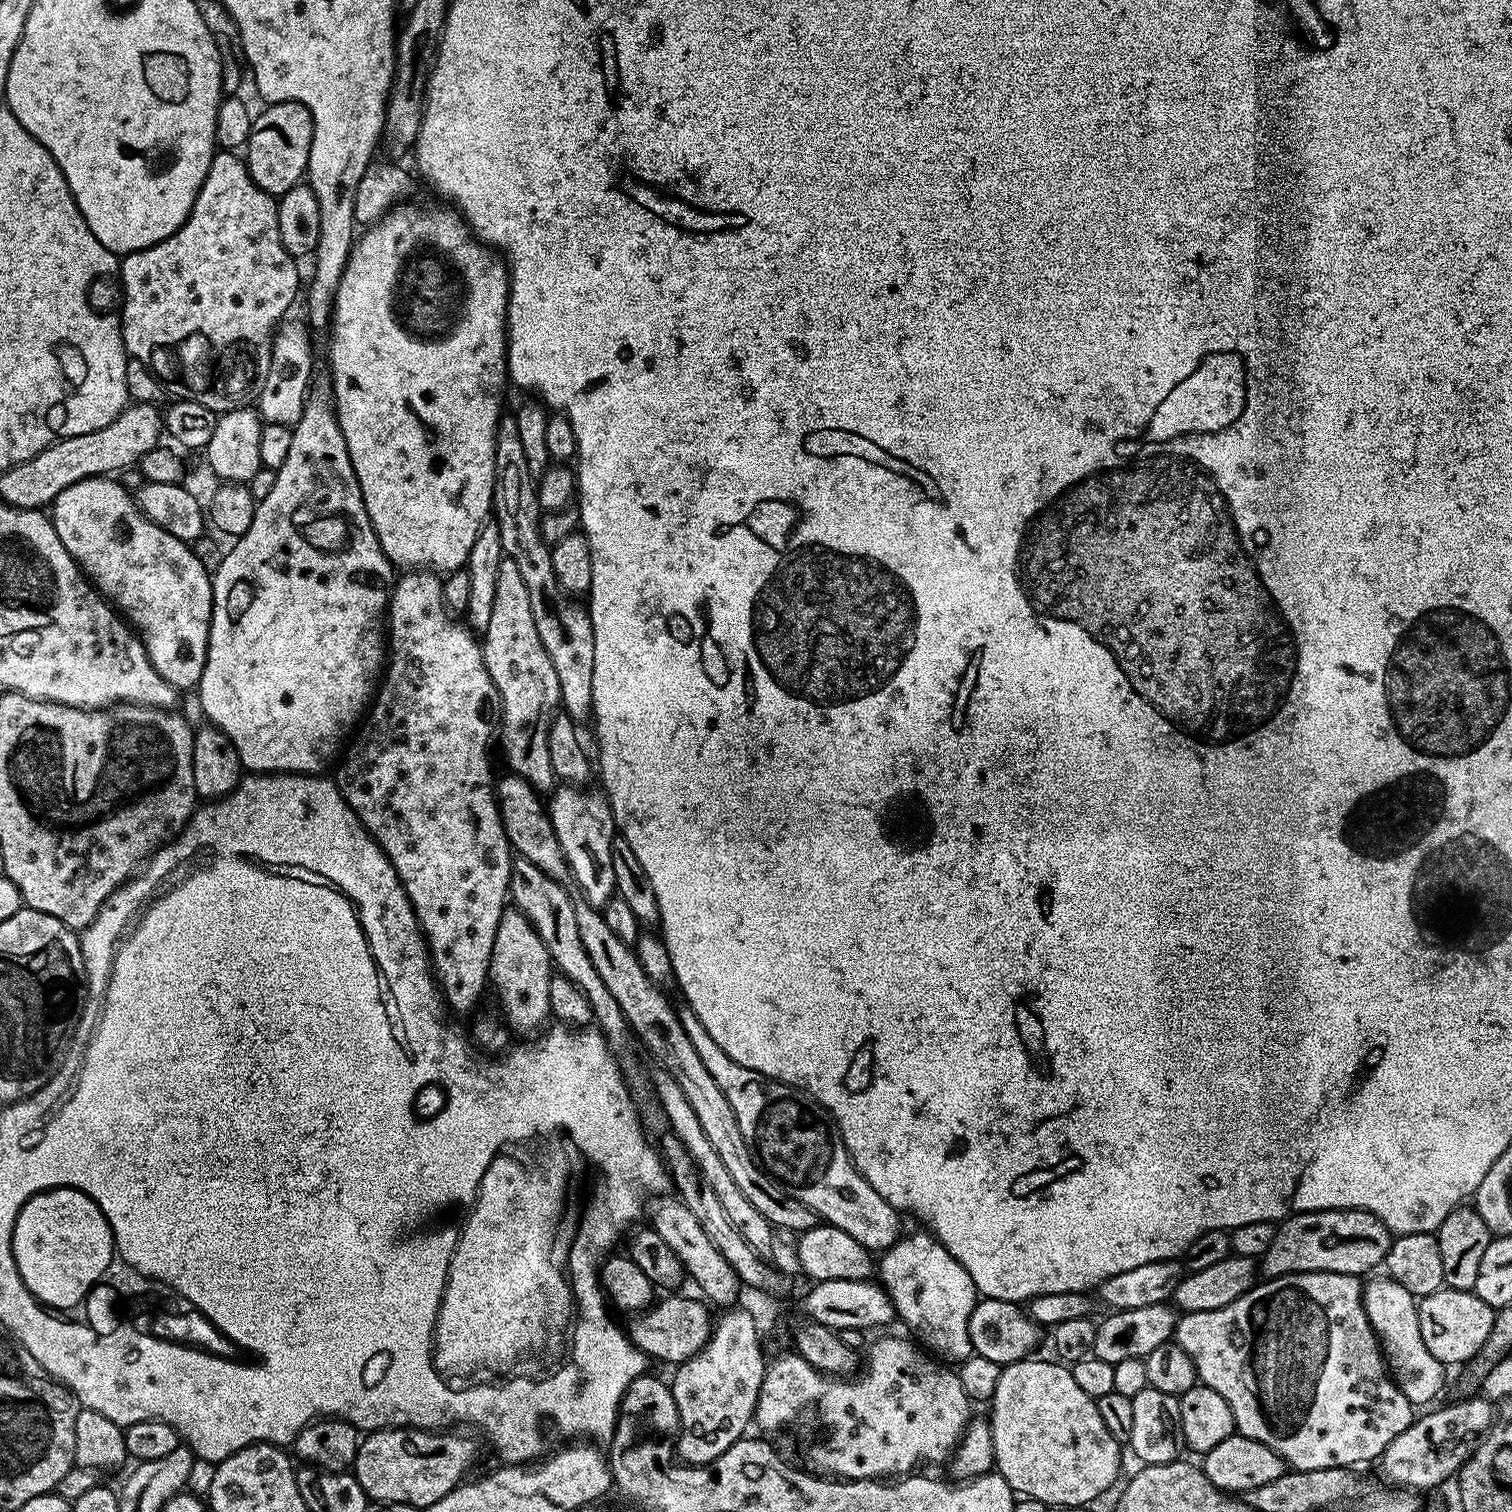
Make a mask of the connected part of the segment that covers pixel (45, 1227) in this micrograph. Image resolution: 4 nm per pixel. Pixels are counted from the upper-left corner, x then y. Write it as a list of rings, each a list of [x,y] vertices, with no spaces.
[[[59,1186],[49,1196],[40,1196],[40,1200],[32,1200],[28,1208],[24,1208],[24,1216],[20,1216],[20,1228],[16,1228],[16,1260],[20,1260],[19,1272],[24,1273],[22,1280],[32,1284],[32,1292],[40,1292],[44,1300],[52,1300],[52,1304],[84,1304],[89,1299],[92,1287],[98,1282],[104,1264],[108,1264],[108,1253],[113,1250],[108,1244],[108,1228],[104,1228],[104,1220],[100,1220],[100,1212],[88,1204],[90,1197],[79,1187]]]

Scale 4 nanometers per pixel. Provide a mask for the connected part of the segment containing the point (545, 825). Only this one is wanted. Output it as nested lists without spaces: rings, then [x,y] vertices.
[[[510,772],[507,775],[501,781],[500,779],[497,781],[494,791],[500,808],[503,830],[507,835],[509,845],[521,859],[538,866],[548,877],[565,883],[570,876],[568,864],[564,860],[557,835],[554,834],[551,817],[548,815],[543,802],[541,804],[538,798],[537,789],[533,788],[528,780],[522,779],[516,773]]]

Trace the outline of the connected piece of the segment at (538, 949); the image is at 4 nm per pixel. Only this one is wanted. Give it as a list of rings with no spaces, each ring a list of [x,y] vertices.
[[[514,906],[505,907],[498,922],[492,958],[488,962],[488,979],[491,987],[496,987],[496,992],[500,995],[498,1004],[509,1029],[532,1032],[545,1027],[544,1022],[551,1017],[550,982],[553,975],[552,958],[526,914]]]

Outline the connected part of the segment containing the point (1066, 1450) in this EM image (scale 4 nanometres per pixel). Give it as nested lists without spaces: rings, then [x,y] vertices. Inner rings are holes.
[[[1034,1359],[1016,1361],[1000,1369],[998,1390],[994,1390],[990,1401],[995,1471],[1012,1487],[1013,1493],[1033,1496],[1044,1506],[1088,1506],[1115,1482],[1120,1472],[1122,1445],[1103,1425],[1094,1397],[1074,1382],[1071,1367]]]

